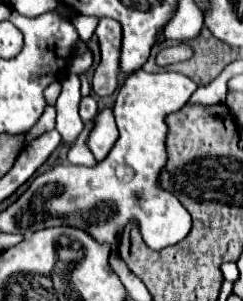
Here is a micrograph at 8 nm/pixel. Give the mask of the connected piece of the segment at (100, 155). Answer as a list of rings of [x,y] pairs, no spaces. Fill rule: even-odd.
[[[105,109],[97,115],[95,129],[91,131],[91,135],[87,139],[87,145],[95,153],[95,159],[101,161],[107,157],[107,153],[111,151],[115,141],[117,141],[117,125],[113,119],[113,111]]]

